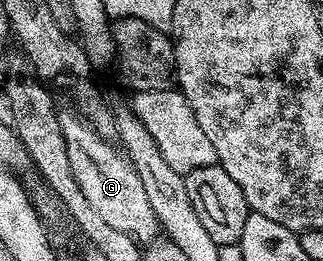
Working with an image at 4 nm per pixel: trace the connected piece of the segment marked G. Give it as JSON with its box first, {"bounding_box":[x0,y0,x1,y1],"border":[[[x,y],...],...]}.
{"bounding_box":[56,110,160,245],"border":[[[59,110],[56,122],[62,130],[68,165],[72,165],[72,177],[76,177],[76,185],[88,199],[88,205],[100,213],[100,221],[142,245],[157,238],[160,235],[158,218],[156,213],[152,213],[148,193],[144,193],[144,185],[125,154],[109,140],[102,139],[77,110]]]}

